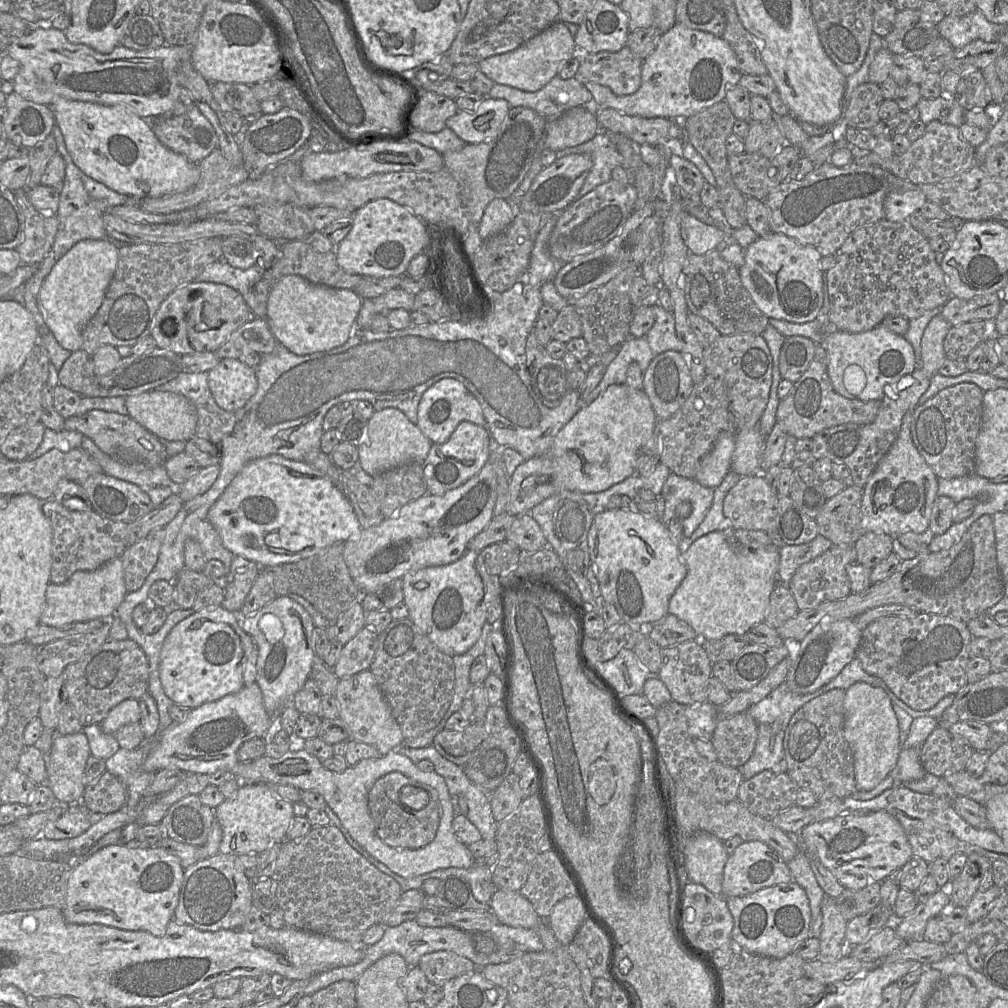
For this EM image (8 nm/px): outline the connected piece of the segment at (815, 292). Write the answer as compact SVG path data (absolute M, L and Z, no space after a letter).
M777 232L758 236L744 249L740 280L756 306L768 317L794 323L812 321L823 304L822 255L812 245L803 245Z

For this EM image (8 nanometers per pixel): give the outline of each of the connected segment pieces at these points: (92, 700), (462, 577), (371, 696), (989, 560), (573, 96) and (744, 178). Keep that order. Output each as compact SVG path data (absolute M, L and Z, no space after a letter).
M130 638L107 640L99 648L77 662L69 664L63 671L64 699L73 707L83 727L100 724L110 710L126 699L139 700L149 685L149 663L142 648Z
M467 550L453 563L407 572L401 579L408 617L430 641L448 656L466 653L487 622L487 609L497 599L495 587L480 552Z
M369 669L340 679L334 696L339 706L339 718L347 727L349 739L375 746L380 755L385 755L402 745L404 737L400 726Z
M982 515L962 536L960 541L948 550L918 554L913 559L903 560L898 569L887 579L873 583L866 590L851 593L847 597L820 603L815 608L801 610L777 628L779 635L790 645L799 643L821 621L844 618L853 619L864 611L887 604L909 606L920 613L933 613L968 622L987 613L1004 596L1004 582L997 563L993 518Z
M555 76L536 92L525 92L507 85L494 84L487 97L505 99L511 108L532 109L547 121L558 118L572 108L592 106L590 92L575 77L564 80Z
M760 154L729 155L728 167L734 184L746 197L763 200L781 183L772 160Z

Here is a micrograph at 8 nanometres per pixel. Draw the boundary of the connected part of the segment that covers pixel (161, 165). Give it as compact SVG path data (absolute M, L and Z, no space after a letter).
M56 96L49 105L74 164L87 176L130 197L185 192L200 178L197 163L165 147L151 126L122 105L103 105Z

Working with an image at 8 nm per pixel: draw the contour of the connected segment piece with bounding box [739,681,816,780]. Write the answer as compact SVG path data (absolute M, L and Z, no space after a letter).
M786 681L780 684L767 697L753 706L749 707L746 712L756 721L758 726L758 736L750 758L739 768L744 780L759 774L762 771L770 770L776 774L786 773L787 762L784 754L783 740L785 730L793 714L805 703L816 698L816 693L808 694L793 693Z

